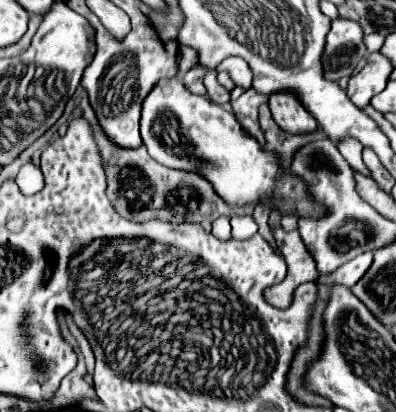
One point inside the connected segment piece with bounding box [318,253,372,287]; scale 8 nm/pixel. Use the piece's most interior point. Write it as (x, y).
(347, 275)

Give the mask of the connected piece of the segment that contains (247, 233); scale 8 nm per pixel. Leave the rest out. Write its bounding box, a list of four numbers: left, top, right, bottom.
[232,215,258,239]

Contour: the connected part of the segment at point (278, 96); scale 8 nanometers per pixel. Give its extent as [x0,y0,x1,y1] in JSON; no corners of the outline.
[268,91,318,133]

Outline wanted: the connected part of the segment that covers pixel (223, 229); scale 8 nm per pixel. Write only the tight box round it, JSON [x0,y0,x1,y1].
[212,217,230,239]

